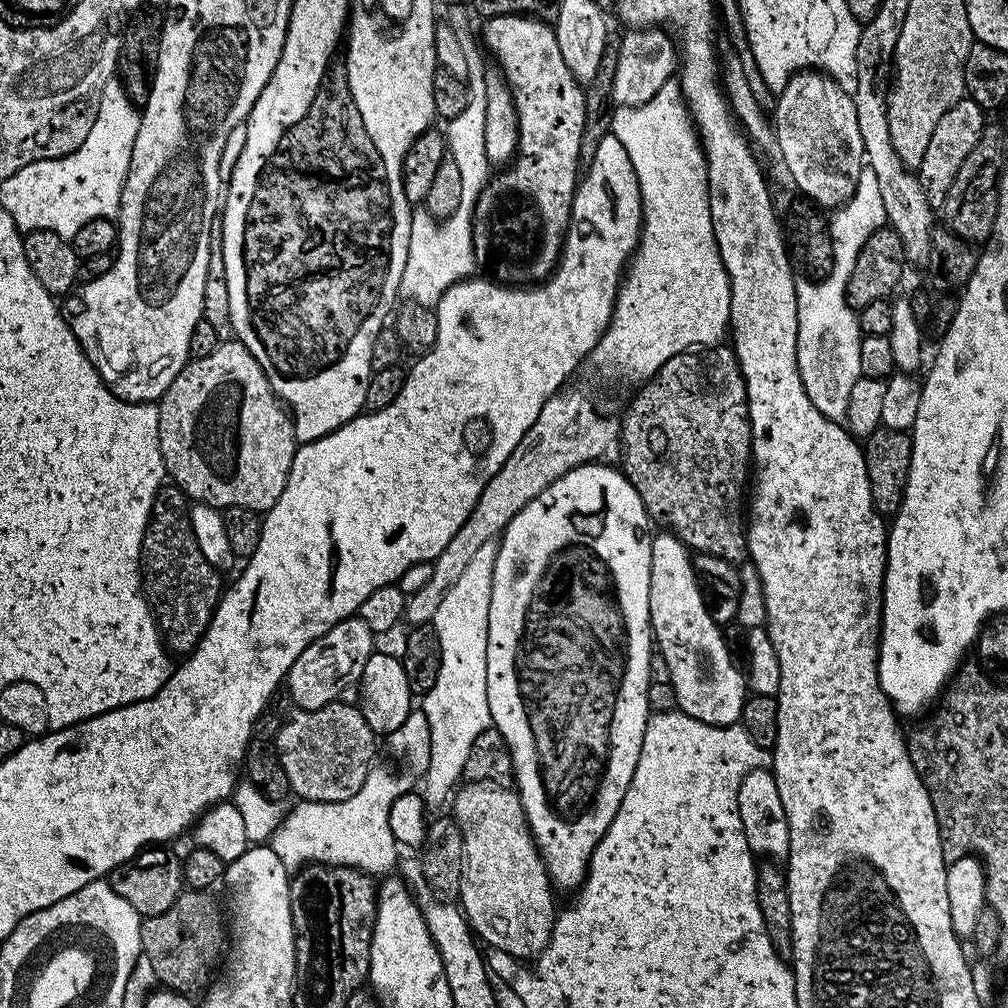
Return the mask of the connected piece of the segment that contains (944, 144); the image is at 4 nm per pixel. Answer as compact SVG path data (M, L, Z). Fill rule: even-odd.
M965 98L954 102L954 106L950 106L950 110L942 114L938 126L934 126L934 135L926 146L926 154L922 154L922 162L914 172L921 184L921 192L926 194L933 210L943 209L946 194L950 194L950 186L954 186L954 178L958 178L962 162L966 162L970 150L978 146L978 138L982 138L986 127L984 116L986 116L985 109L978 107L973 100Z

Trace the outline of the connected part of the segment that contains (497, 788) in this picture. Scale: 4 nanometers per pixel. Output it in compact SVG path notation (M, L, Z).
M465 783L455 793L451 804L451 815L464 839L464 877L458 900L464 915L468 917L468 923L472 925L473 933L488 948L497 948L518 960L528 962L539 957L540 951L550 942L557 913L552 912L554 888L544 869L544 860L536 850L536 841L528 828L520 795L511 787L499 783Z

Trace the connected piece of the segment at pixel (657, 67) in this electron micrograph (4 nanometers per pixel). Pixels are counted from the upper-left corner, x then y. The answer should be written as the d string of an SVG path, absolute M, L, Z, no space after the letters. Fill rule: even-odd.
M656 26L637 28L625 31L625 36L618 40L618 70L614 70L614 86L612 87L612 103L622 107L638 107L648 102L654 94L658 94L664 83L673 79L678 68L678 52L674 40L667 36L667 31Z

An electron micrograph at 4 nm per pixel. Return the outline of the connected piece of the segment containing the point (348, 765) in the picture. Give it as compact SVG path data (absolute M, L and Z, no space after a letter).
M339 700L318 710L296 708L292 712L292 716L281 726L274 745L280 765L286 772L289 791L294 796L297 795L299 801L342 802L352 798L362 788L362 783L371 772L378 743L375 732L370 730L359 707L346 703L346 700Z

